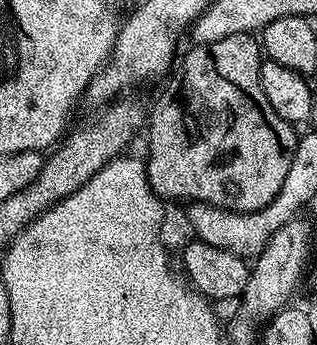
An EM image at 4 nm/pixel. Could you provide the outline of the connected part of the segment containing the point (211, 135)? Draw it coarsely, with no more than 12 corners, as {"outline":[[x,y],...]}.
{"outline":[[250,34],[194,44],[148,116],[152,190],[255,212],[300,136]]}

